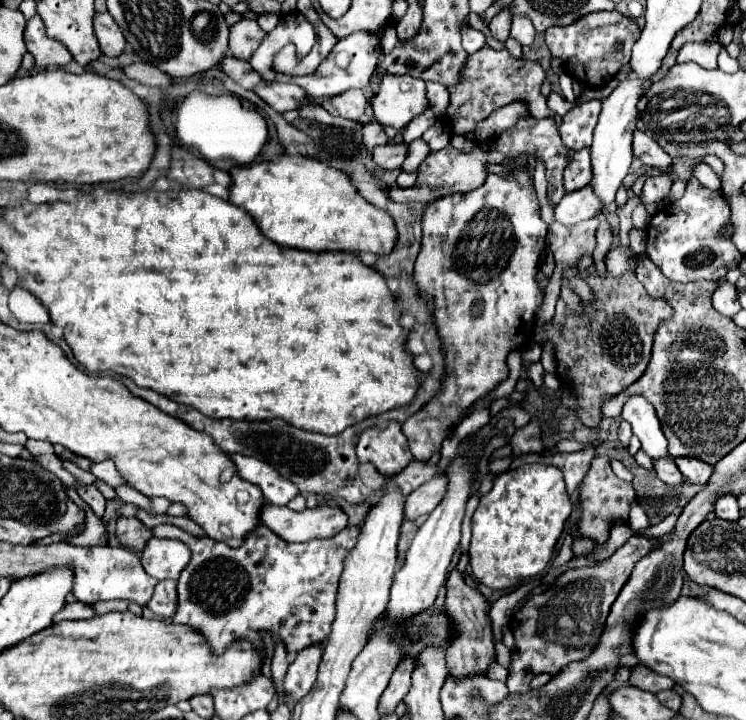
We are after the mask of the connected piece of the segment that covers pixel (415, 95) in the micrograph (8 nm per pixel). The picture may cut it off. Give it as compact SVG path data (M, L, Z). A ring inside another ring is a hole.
M381 75L369 101L381 125L401 129L427 107L425 81L411 75Z

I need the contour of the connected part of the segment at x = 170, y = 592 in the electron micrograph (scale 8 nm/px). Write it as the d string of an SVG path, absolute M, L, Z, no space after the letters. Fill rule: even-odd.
M171 579L159 581L155 591L153 591L153 597L147 603L147 607L155 615L169 619L175 613L175 581L171 581Z

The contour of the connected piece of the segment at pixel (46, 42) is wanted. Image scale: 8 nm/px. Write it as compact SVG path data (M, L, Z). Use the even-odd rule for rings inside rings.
M39 15L27 21L25 45L27 45L27 51L35 57L35 65L41 65L41 67L49 67L49 65L63 67L73 59L63 43L47 37Z

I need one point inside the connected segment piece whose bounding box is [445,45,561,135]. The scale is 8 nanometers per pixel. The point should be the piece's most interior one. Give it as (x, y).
(489, 79)

